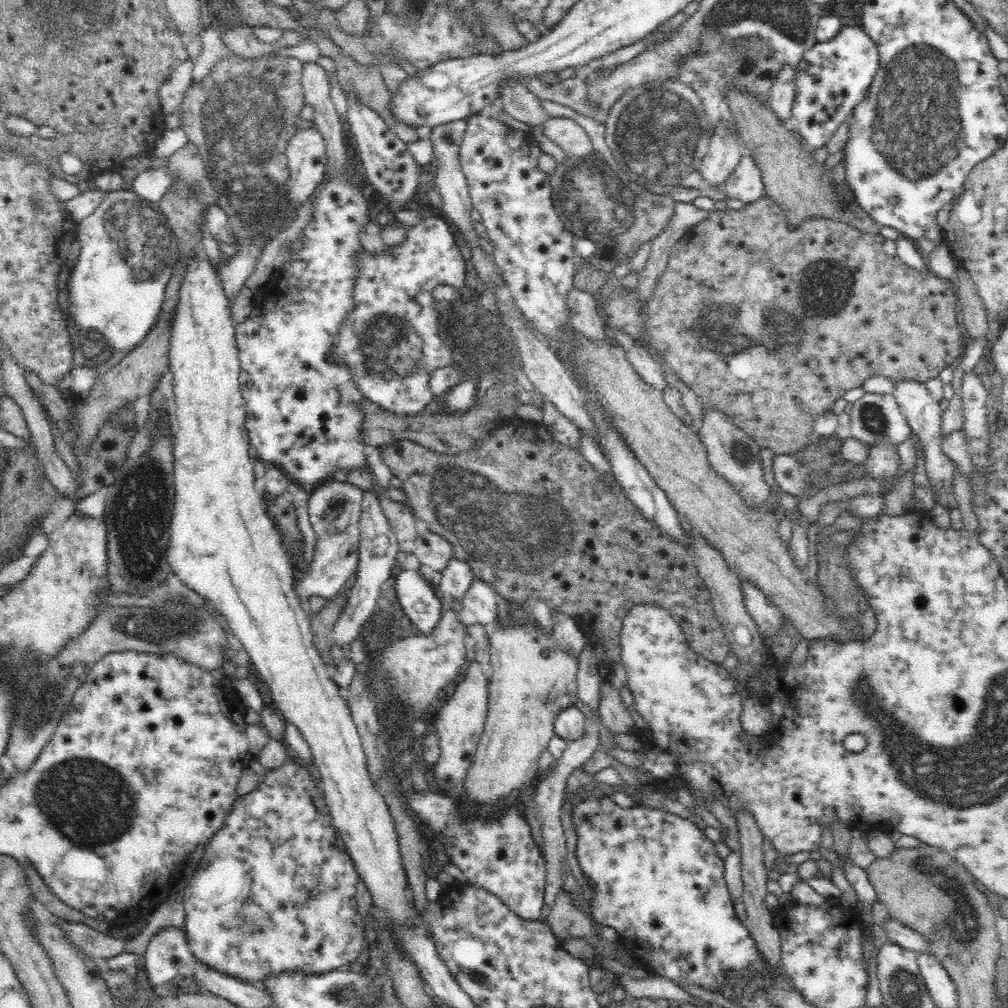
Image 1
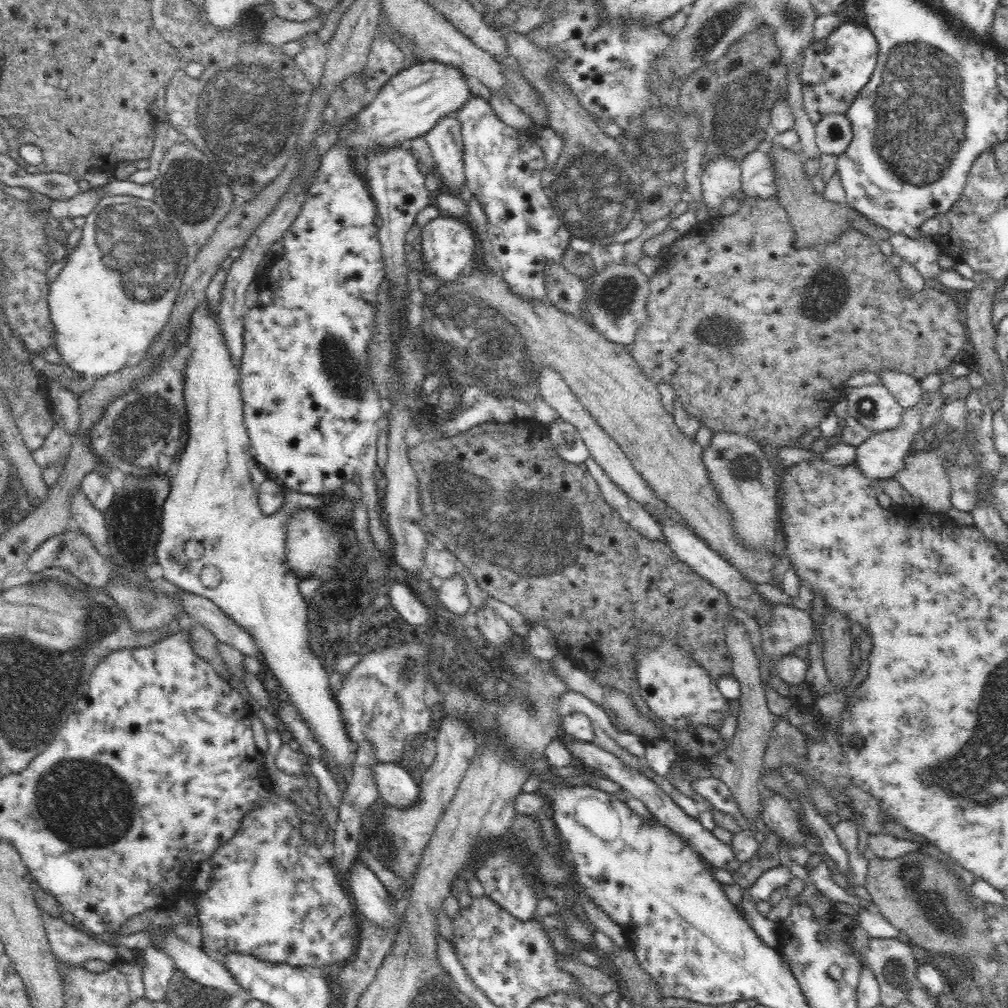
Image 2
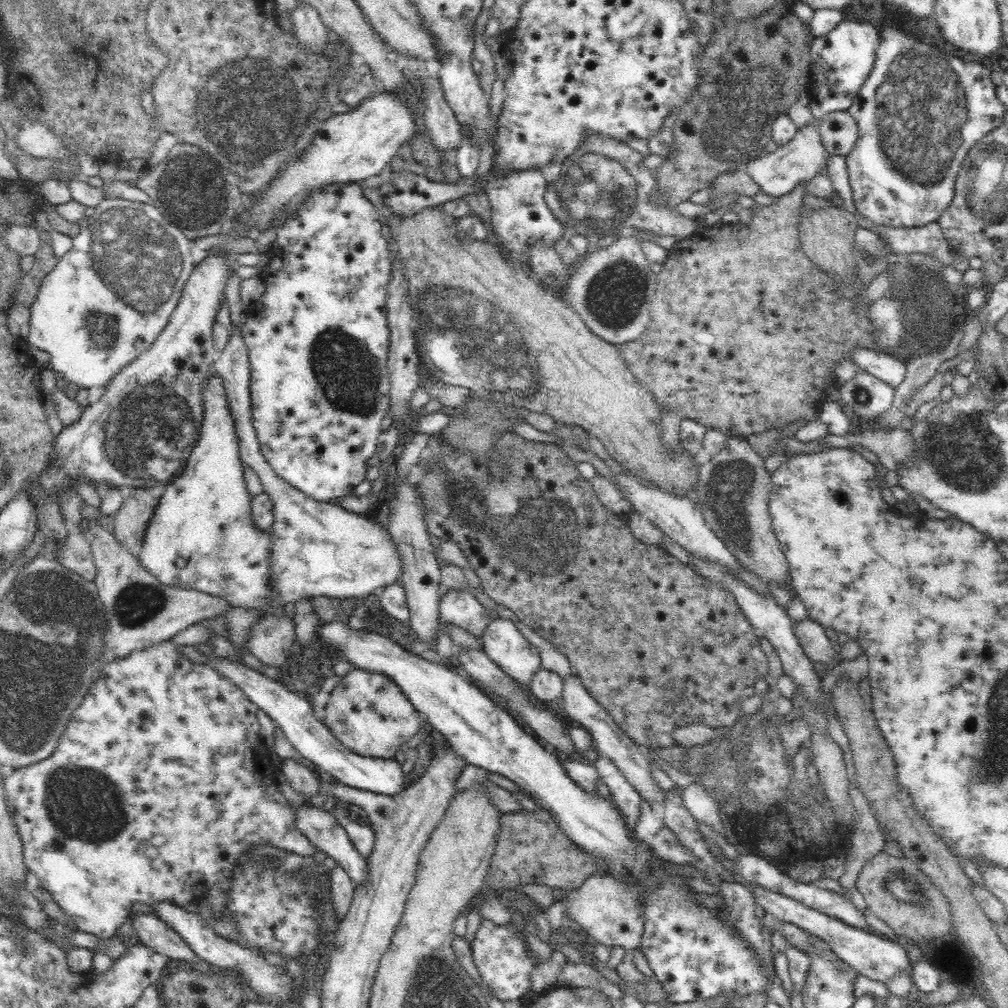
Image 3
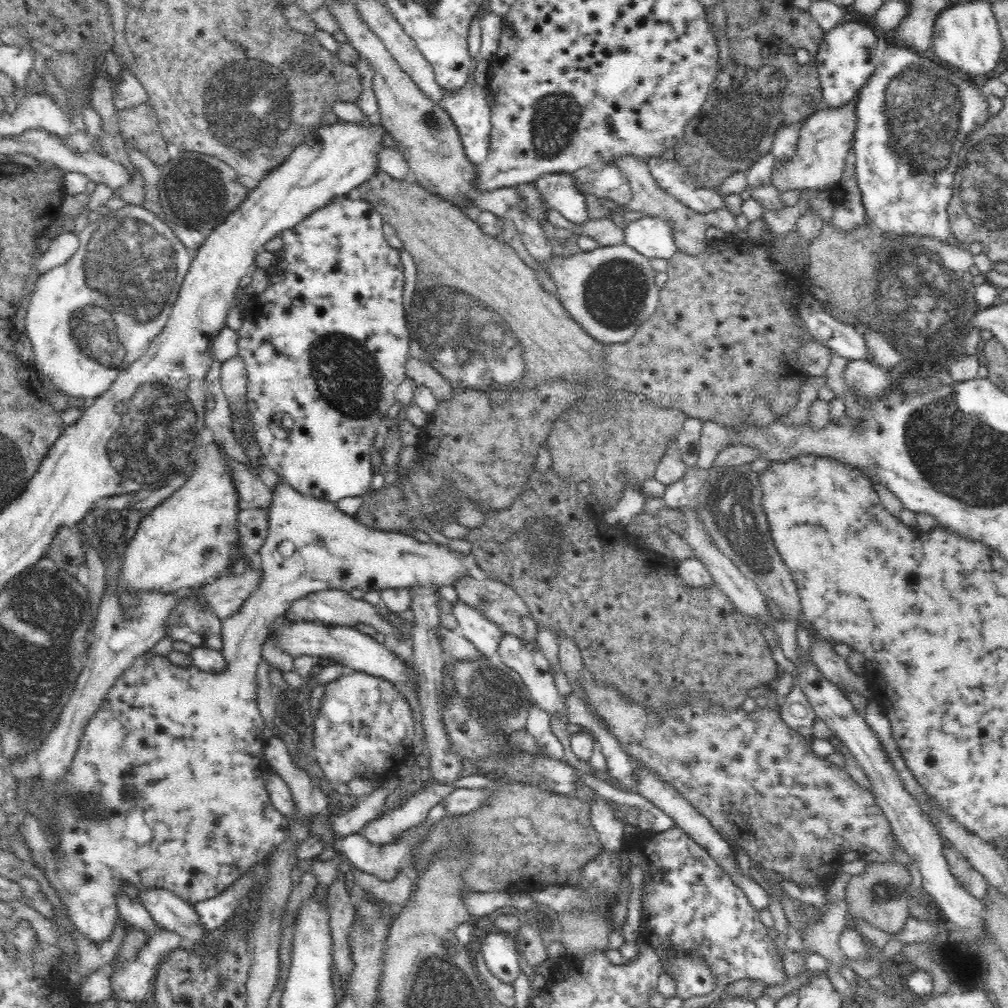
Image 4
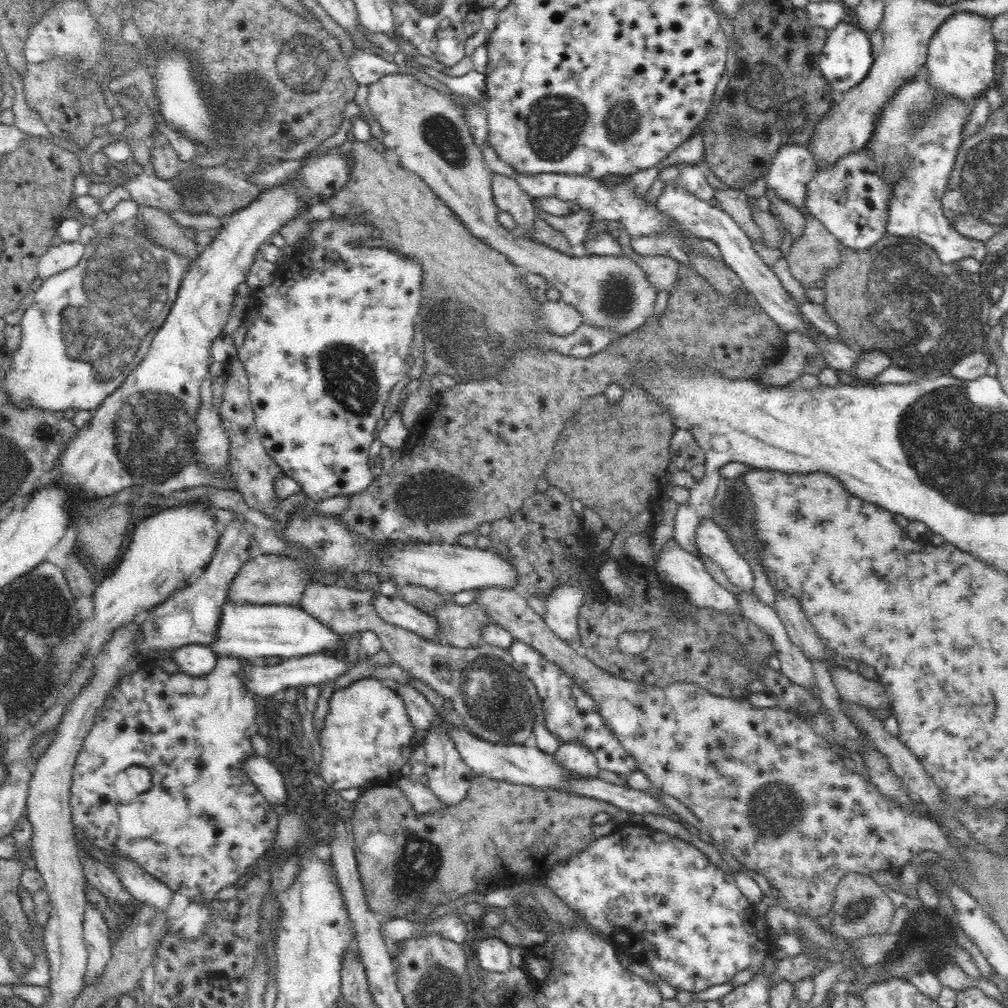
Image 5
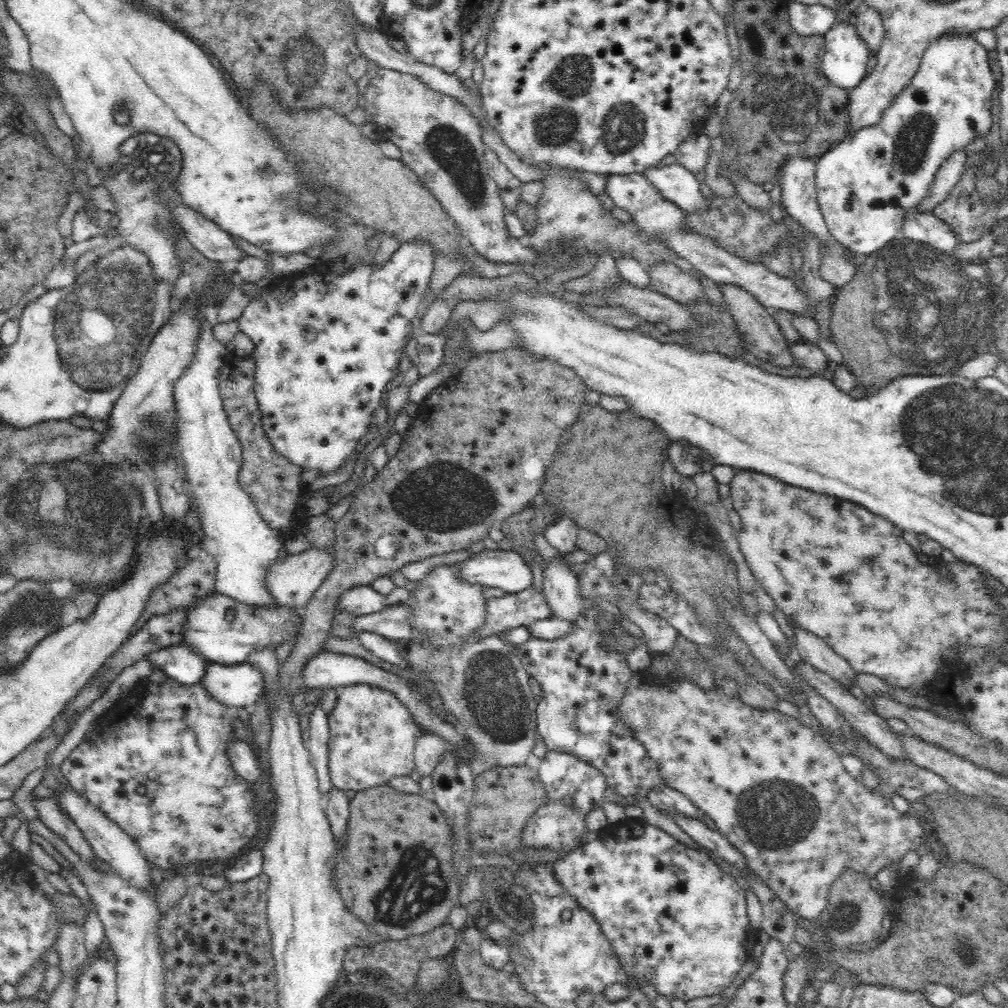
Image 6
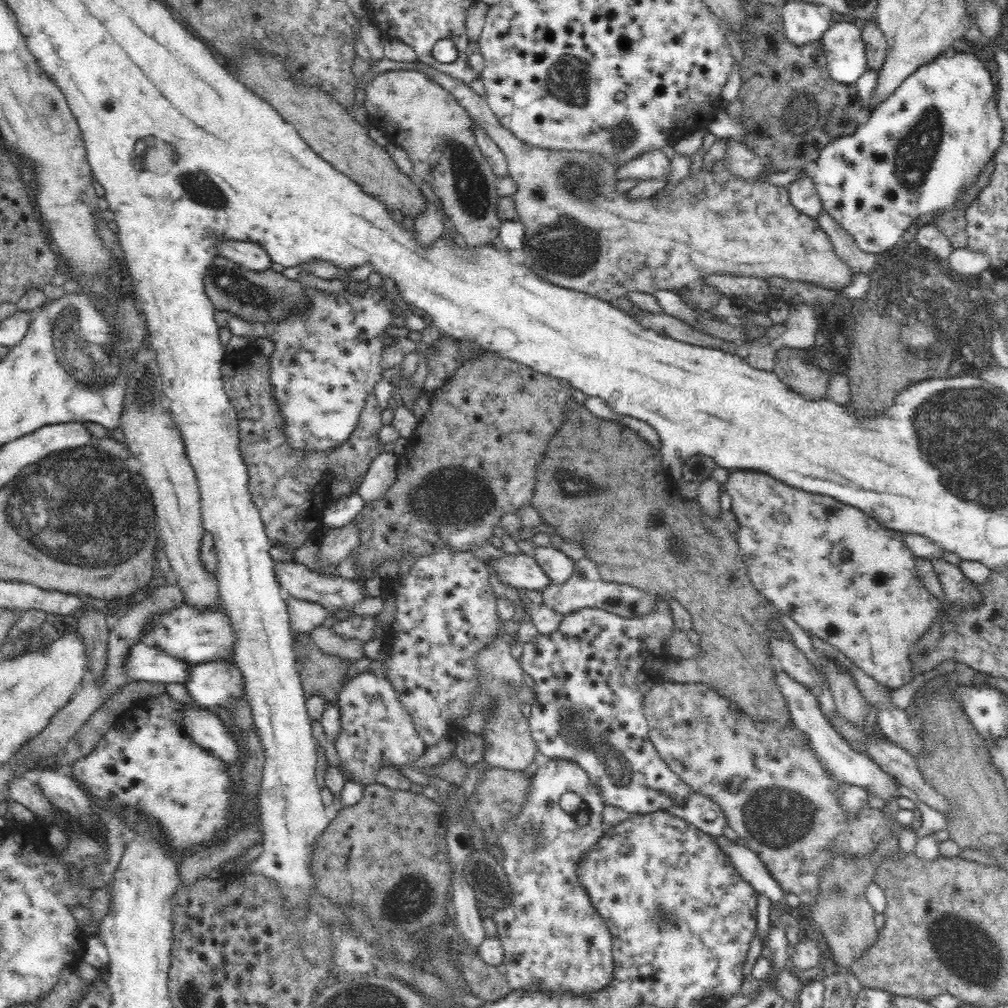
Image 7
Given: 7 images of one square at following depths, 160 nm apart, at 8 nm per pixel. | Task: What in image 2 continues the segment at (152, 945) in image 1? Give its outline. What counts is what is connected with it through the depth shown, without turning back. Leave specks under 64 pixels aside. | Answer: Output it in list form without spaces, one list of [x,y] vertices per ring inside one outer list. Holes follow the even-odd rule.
[[[151,945],[145,949],[140,961],[143,968],[144,997],[150,1001],[159,1001],[169,997],[170,980],[172,980],[174,970],[178,969],[174,964],[174,959]]]

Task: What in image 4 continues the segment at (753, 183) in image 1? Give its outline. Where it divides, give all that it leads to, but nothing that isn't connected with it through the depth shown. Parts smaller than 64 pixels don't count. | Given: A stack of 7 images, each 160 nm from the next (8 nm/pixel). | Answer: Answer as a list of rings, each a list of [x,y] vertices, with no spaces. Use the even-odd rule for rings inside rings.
[[[859,94],[850,104],[841,108],[828,107],[823,101],[816,106],[814,114],[801,124],[796,154],[785,161],[775,159],[772,168],[772,185],[780,192],[786,190],[820,190],[833,186],[843,177],[846,156],[853,148],[856,136],[856,104]]]

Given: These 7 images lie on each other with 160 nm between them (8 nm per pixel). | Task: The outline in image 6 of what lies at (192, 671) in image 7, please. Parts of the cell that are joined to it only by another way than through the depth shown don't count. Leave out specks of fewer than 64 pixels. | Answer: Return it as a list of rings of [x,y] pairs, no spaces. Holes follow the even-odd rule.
[[[246,661],[236,665],[210,663],[200,683],[212,699],[234,708],[258,703],[264,692],[264,675]]]

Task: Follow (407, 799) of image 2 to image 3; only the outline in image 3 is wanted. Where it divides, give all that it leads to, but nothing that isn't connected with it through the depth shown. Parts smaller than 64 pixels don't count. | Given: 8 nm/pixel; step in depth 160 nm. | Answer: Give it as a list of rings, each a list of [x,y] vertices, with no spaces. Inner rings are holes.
[[[216,656],[208,664],[213,670],[216,670],[222,676],[228,677],[236,686],[239,686],[245,695],[258,708],[264,710],[272,719],[276,726],[284,731],[286,739],[290,741],[294,748],[304,758],[313,762],[318,772],[326,777],[332,777],[342,784],[392,796],[405,790],[404,774],[402,773],[402,764],[394,759],[374,758],[356,754],[350,748],[345,747],[340,740],[337,740],[332,732],[324,726],[312,712],[312,703],[310,698],[303,698],[303,695],[291,692],[280,680],[275,681],[266,677],[263,673],[255,671],[245,664],[222,659]]]

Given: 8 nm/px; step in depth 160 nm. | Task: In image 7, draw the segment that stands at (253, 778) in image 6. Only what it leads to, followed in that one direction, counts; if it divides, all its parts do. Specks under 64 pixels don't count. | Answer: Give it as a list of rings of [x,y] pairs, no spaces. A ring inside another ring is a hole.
[[[182,705],[179,714],[183,721],[184,736],[189,736],[202,750],[212,753],[227,764],[234,764],[238,760],[236,754],[242,749],[218,715],[188,705]]]

